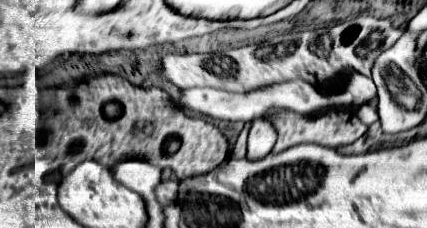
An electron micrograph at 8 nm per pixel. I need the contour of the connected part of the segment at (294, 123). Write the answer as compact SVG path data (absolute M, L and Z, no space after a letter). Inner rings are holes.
M275 108L275 110L271 110L271 116L275 116L275 118L269 118L279 134L277 144L273 148L275 154L283 152L291 146L303 144L303 142L313 142L313 144L321 144L321 146L329 146L329 148L348 145L359 139L368 130L368 126L357 118L357 114L349 112L349 110L331 109L319 116L299 116L299 114L291 114L291 112L277 116L281 112L285 112L285 110Z

